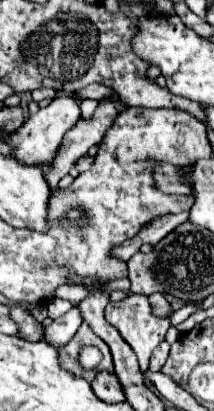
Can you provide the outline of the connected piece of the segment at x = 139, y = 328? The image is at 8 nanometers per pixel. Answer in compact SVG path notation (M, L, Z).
M132 295L118 303L108 303L106 321L116 327L122 339L132 347L142 371L148 369L152 351L164 341L170 327L170 317L160 319L152 315L146 295Z

